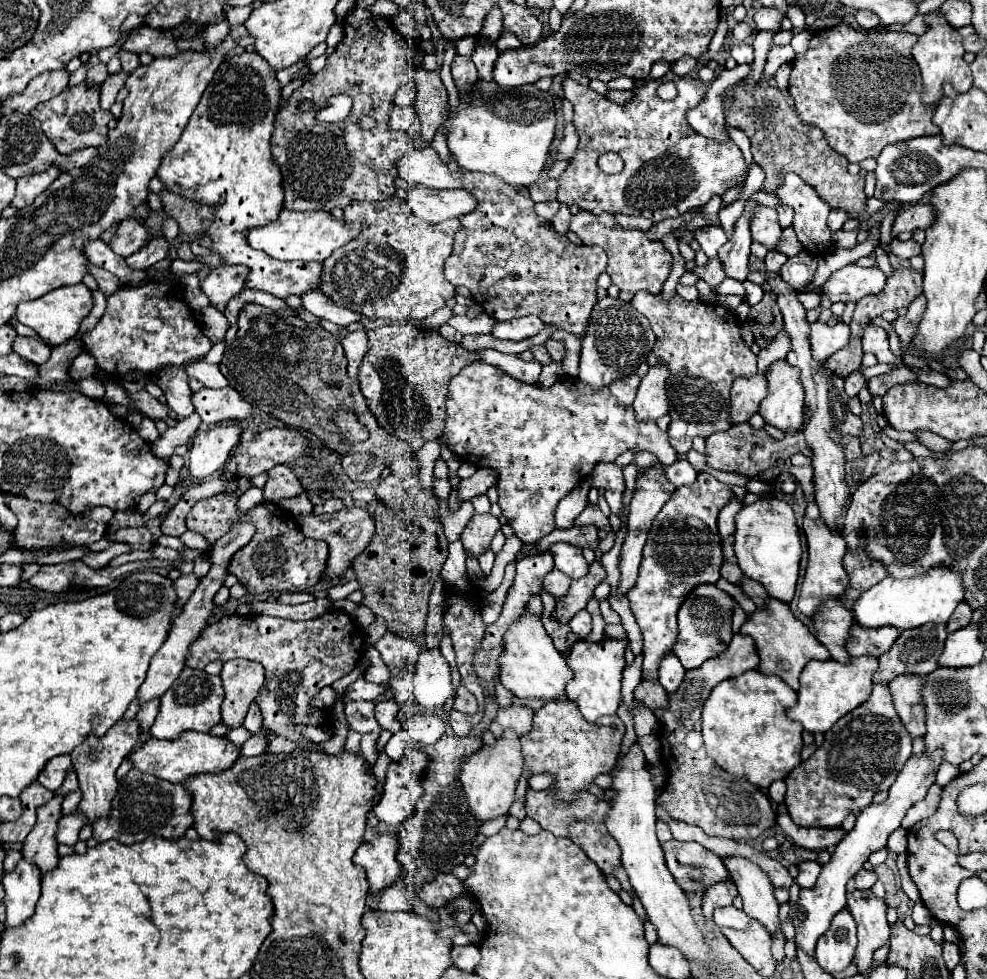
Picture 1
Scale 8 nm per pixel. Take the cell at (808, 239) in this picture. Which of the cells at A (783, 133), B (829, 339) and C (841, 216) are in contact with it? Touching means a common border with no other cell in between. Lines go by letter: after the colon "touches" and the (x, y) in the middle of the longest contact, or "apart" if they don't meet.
A: touches (806, 183)
B: apart
C: touches (827, 222)

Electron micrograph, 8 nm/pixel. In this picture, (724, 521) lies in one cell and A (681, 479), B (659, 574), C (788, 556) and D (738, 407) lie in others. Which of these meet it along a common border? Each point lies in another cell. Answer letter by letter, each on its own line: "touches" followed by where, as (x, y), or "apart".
A: apart
B: touches (717, 517)
C: touches (735, 519)
D: apart

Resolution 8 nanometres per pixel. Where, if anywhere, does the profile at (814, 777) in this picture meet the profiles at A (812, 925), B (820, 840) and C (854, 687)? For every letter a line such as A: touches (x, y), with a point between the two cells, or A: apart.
A: touches (898, 772)
B: touches (812, 826)
C: touches (851, 709)

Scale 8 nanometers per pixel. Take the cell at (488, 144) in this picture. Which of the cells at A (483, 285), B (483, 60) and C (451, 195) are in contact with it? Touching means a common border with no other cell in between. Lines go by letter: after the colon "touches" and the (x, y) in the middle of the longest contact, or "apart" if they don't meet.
A: touches (495, 176)
B: touches (484, 78)
C: apart

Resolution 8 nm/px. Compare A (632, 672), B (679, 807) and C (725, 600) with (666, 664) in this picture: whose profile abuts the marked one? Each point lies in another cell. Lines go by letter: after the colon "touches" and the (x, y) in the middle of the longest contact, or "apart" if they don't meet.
A: apart
B: touches (680, 683)
C: touches (678, 659)

